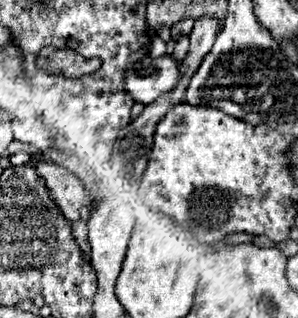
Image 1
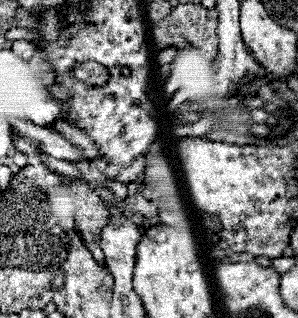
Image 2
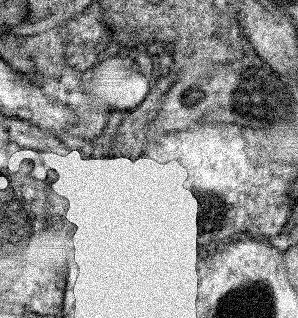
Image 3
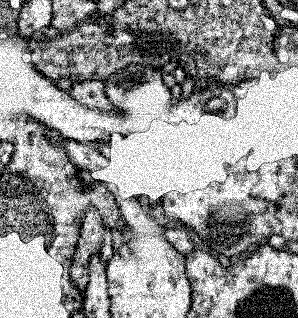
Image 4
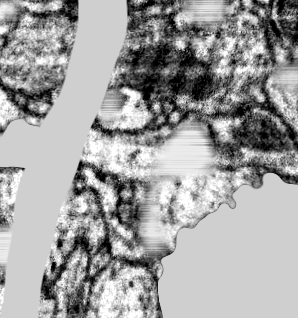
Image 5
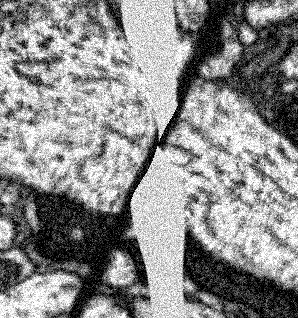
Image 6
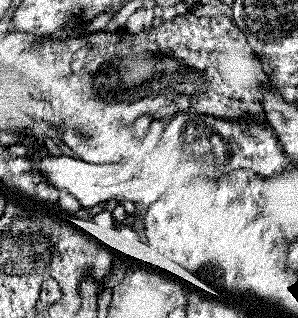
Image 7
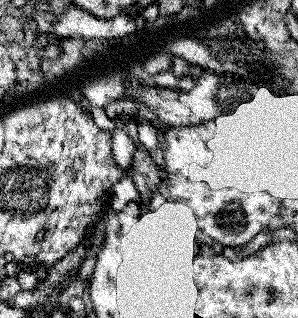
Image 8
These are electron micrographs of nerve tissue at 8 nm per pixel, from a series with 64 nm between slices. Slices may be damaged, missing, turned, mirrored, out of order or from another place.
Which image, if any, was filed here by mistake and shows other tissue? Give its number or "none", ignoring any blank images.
6

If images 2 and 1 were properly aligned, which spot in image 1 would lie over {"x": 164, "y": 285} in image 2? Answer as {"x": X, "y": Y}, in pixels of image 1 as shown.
{"x": 145, "y": 287}

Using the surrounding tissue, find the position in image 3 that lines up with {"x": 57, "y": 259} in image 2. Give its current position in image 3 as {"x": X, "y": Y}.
{"x": 17, "y": 247}

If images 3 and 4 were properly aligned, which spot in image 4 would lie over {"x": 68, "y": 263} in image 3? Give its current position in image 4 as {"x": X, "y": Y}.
{"x": 88, "y": 268}

